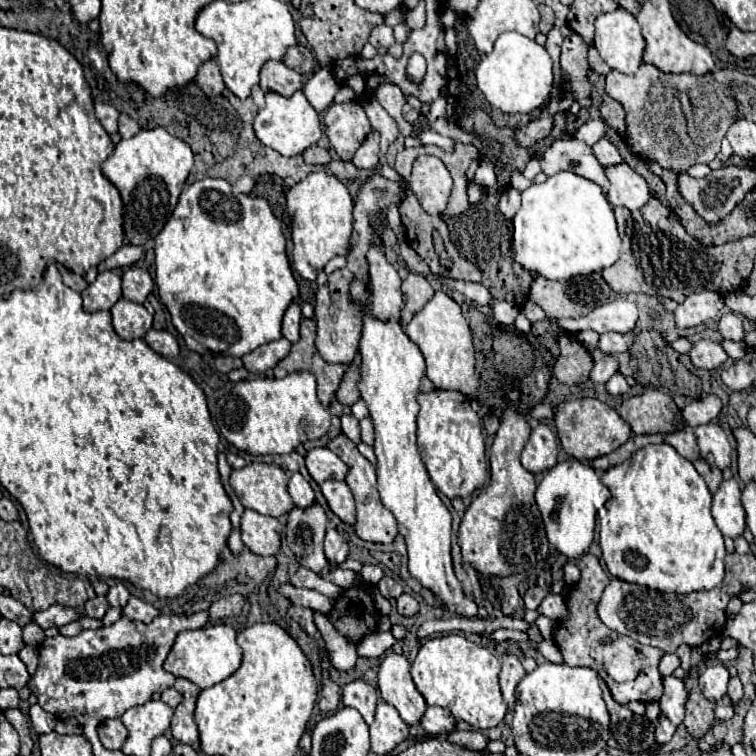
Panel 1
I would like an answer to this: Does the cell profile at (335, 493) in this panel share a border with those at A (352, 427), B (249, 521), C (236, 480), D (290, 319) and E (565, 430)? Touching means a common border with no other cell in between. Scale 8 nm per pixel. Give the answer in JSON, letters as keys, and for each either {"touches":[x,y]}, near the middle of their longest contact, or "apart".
{"A":"apart","B":"apart","C":"apart","D":"apart","E":"apart"}

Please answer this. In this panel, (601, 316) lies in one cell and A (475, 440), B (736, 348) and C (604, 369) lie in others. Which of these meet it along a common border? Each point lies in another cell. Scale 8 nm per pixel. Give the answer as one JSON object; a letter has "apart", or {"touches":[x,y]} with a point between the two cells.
{"A":"apart","B":"apart","C":"apart"}

